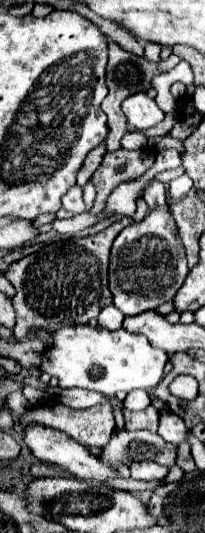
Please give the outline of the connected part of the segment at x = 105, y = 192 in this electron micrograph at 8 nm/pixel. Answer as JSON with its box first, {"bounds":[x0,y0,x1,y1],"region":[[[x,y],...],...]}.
{"bounds":[91,150,155,214],"region":[[[117,150],[117,152],[107,152],[101,166],[97,168],[97,172],[93,174],[91,182],[95,184],[97,196],[95,196],[95,204],[91,208],[93,214],[99,214],[105,208],[105,200],[111,194],[111,190],[125,182],[125,180],[133,180],[137,176],[141,176],[155,160],[155,150]]]}

